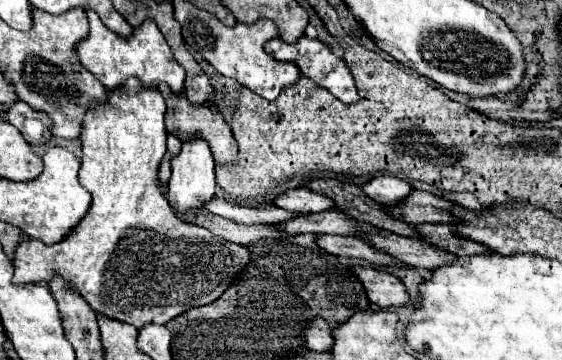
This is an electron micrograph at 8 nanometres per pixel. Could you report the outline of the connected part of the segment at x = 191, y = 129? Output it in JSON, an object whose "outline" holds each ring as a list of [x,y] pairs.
{"outline":[[[159,84],[159,90],[167,102],[167,112],[165,112],[165,126],[171,134],[175,134],[179,140],[187,142],[189,138],[203,138],[209,142],[211,152],[215,156],[215,162],[221,164],[233,164],[237,158],[237,142],[231,134],[229,124],[223,120],[221,112],[217,110],[215,104],[199,104],[193,106],[183,92],[171,92],[167,84]]]}

